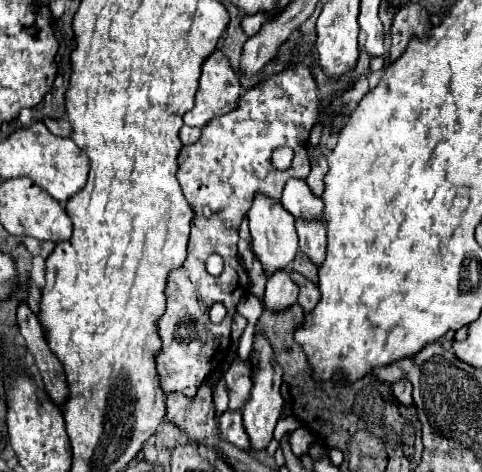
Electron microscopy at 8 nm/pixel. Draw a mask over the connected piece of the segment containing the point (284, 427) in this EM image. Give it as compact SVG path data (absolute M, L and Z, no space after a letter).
M294 416L287 418L280 418L273 432L274 439L280 441L283 435L293 432L296 428L300 427L300 422Z

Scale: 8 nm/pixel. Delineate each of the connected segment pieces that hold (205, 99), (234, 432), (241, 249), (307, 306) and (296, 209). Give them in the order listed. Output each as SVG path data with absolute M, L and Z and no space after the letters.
M214 50L202 64L196 102L194 108L184 114L184 124L202 128L208 120L236 108L240 92L240 78L234 74L226 56Z
M226 410L218 416L218 426L220 426L220 434L224 440L232 442L234 446L248 450L248 436L244 432L242 426L242 414L238 410Z
M240 238L240 242L238 242L238 254L240 254L240 258L242 258L242 262L244 262L246 270L252 270L252 264L254 264L256 256L254 256L252 242L250 242L250 240L244 240L244 238Z
M286 268L286 272L292 276L294 284L300 288L298 304L304 308L304 312L310 312L310 310L316 306L316 302L320 300L320 292L318 292L318 288L316 288L308 278L304 278L302 274L294 272L292 268Z
M290 178L284 186L282 198L280 198L282 206L292 214L292 216L304 216L306 220L314 220L322 216L322 200L310 192L306 180L300 178Z

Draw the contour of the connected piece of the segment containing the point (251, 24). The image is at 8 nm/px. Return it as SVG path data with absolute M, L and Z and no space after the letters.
M244 16L242 18L242 30L248 34L248 36L254 36L258 30L260 30L260 26L262 26L262 22L266 22L270 16Z

